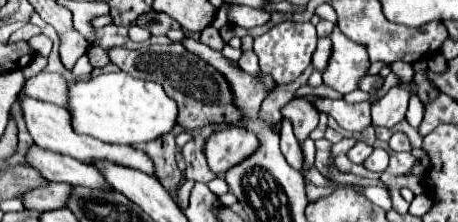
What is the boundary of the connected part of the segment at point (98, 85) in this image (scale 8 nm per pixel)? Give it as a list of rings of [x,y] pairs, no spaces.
[[[123,71],[75,81],[69,85],[69,107],[75,133],[119,145],[137,145],[167,135],[177,125],[179,113],[177,103],[159,83],[135,79]]]

